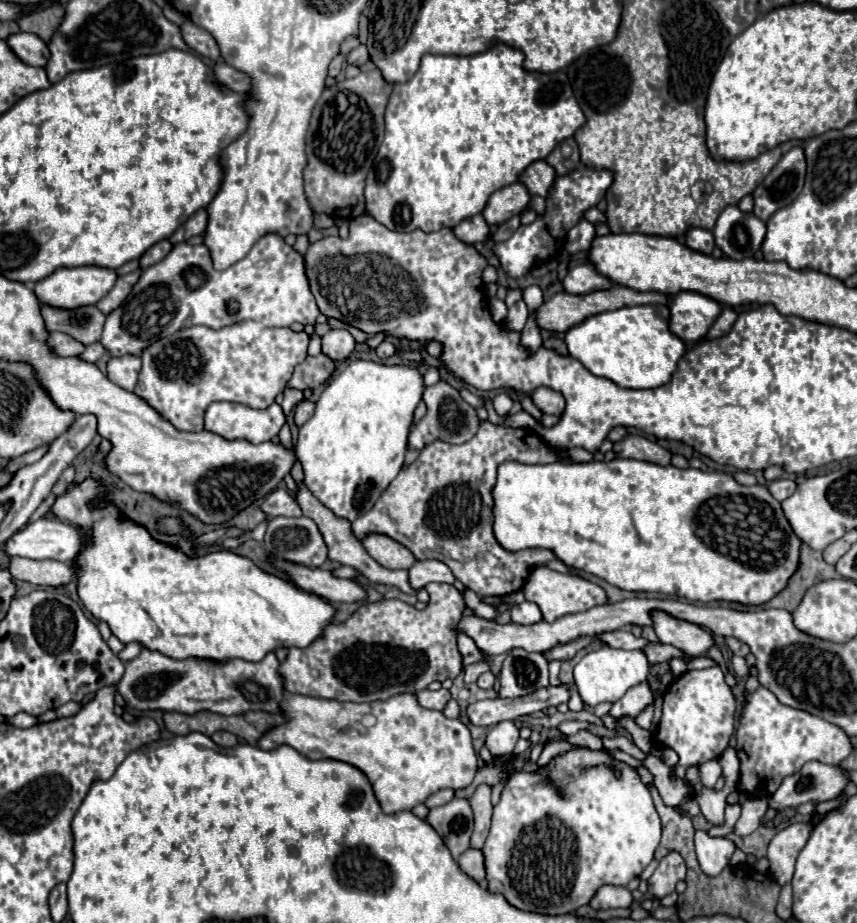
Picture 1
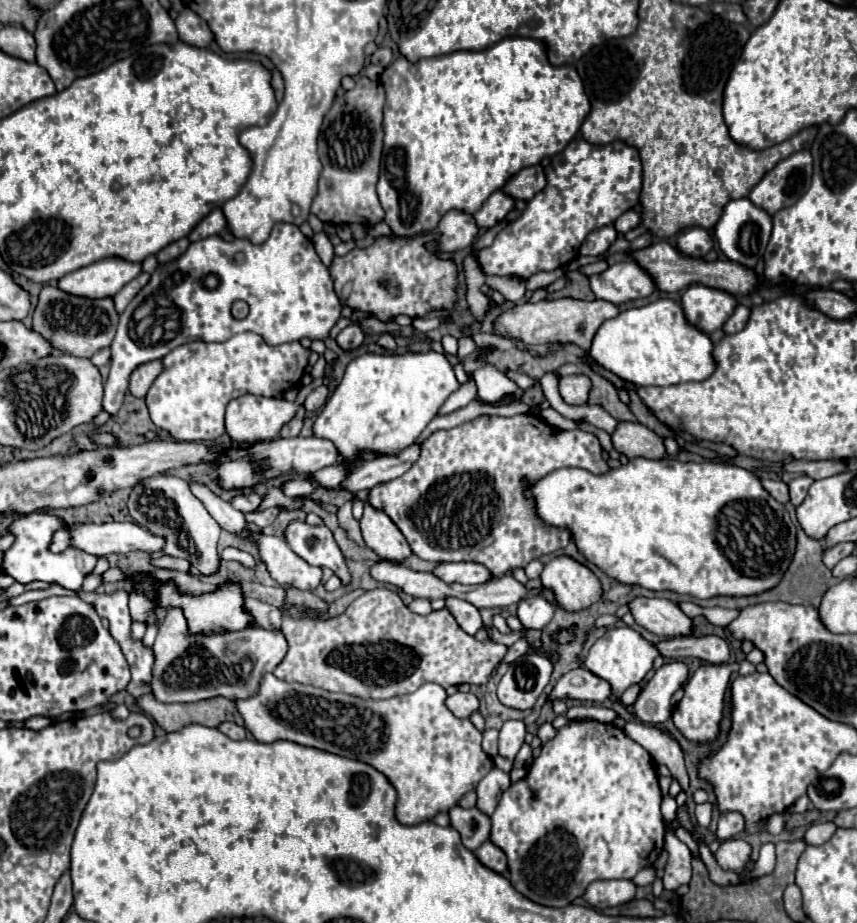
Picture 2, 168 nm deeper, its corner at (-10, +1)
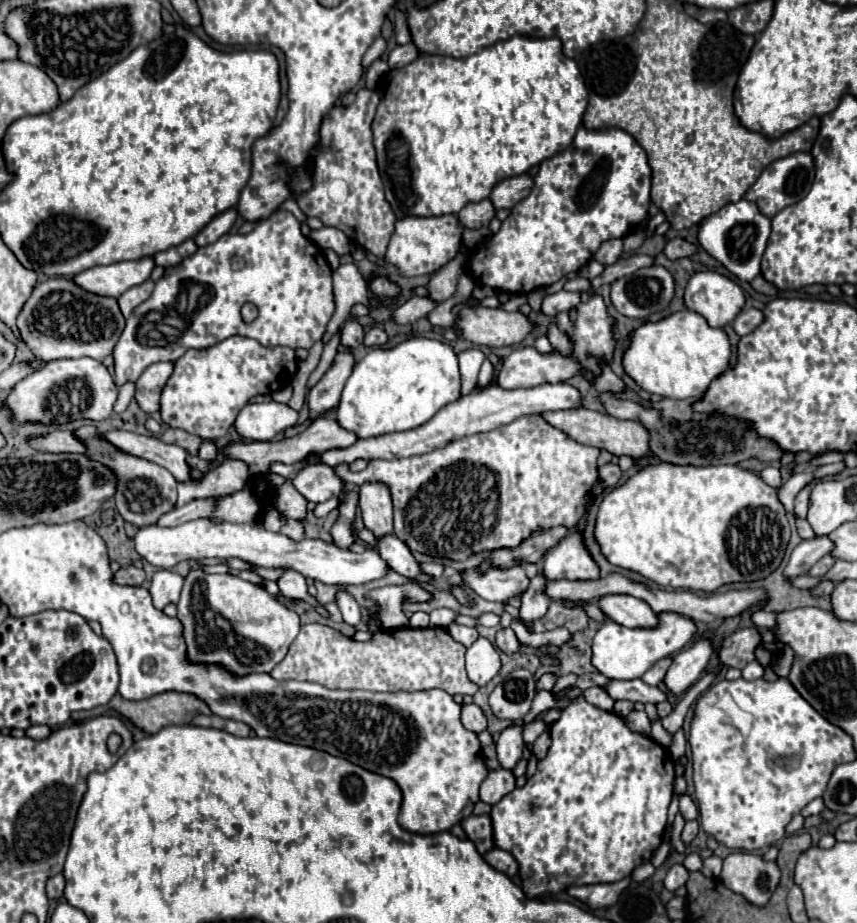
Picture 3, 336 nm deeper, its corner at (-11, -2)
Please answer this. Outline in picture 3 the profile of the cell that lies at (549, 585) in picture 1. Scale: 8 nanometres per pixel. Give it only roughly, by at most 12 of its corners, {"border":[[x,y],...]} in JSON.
{"border":[[569,533],[543,559],[549,581],[593,581],[599,567]]}

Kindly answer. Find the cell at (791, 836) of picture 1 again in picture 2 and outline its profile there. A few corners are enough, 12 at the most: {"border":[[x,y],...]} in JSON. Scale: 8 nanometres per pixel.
{"border":[[832,822],[812,824],[804,836],[808,844],[824,844],[836,832]]}

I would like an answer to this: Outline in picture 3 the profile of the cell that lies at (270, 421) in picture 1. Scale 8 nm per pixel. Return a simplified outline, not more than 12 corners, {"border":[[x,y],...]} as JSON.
{"border":[[277,401],[247,403],[235,419],[243,439],[271,441],[297,423]]}

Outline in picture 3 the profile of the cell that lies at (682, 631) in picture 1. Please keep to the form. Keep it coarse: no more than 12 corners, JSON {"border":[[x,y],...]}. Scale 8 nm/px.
{"border":[[605,595],[599,609],[631,629],[659,625],[657,613],[631,595]]}

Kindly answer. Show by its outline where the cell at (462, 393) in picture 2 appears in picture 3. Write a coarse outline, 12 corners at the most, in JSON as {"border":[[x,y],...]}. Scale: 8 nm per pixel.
{"border":[[467,349],[457,359],[461,369],[461,395],[477,389],[477,375],[485,355]]}

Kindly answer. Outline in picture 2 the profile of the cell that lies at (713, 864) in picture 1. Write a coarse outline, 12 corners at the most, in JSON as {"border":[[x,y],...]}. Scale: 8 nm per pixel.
{"border":[[724,840],[714,858],[724,870],[742,874],[750,844]]}

